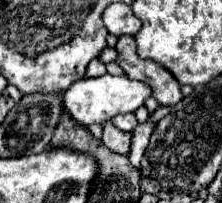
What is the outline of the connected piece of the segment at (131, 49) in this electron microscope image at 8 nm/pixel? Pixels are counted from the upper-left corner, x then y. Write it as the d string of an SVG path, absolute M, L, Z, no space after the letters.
M119 36L115 50L117 50L117 64L123 68L125 76L149 84L153 88L153 96L163 106L175 106L183 98L179 82L161 64L137 56L137 46L133 36Z

